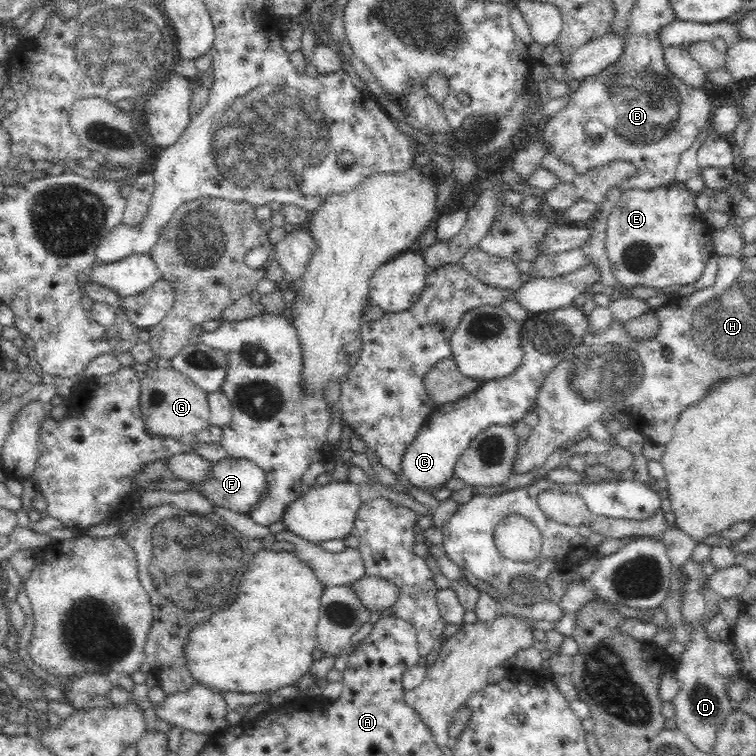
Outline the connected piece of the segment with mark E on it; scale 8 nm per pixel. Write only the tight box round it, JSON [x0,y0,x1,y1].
[606,184,714,291]

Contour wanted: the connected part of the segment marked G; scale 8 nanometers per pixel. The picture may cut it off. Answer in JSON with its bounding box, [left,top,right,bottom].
[139,367,209,439]

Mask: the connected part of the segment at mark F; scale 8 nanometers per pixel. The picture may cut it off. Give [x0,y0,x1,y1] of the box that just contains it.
[190,457,266,516]

